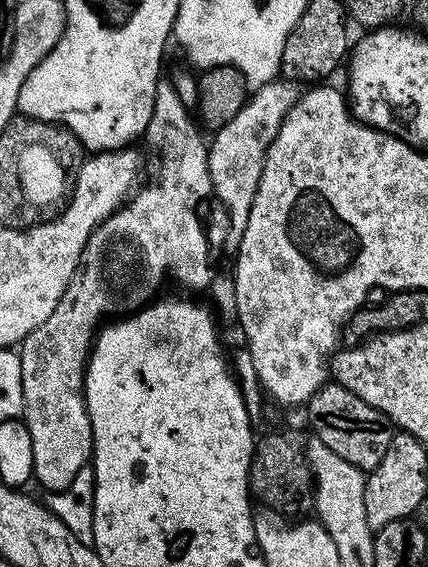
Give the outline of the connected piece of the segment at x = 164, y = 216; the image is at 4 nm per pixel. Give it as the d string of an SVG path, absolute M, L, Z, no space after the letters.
M160 82L155 89L153 117L145 136L145 142L159 150L159 168L155 176L147 184L144 182L108 219L101 221L97 229L93 229L61 301L57 301L57 309L49 313L49 321L37 325L33 333L24 337L18 348L23 390L21 419L27 424L33 441L33 479L47 493L65 490L79 470L88 466L91 457L91 422L87 416L87 402L83 399L83 373L87 369L87 356L91 354L97 328L104 322L103 315L114 316L114 311L122 303L145 302L162 285L166 275L179 275L180 285L191 291L199 291L211 283L211 247L199 220L199 202L211 195L207 160L209 143L194 122L192 112L181 105L170 82Z

